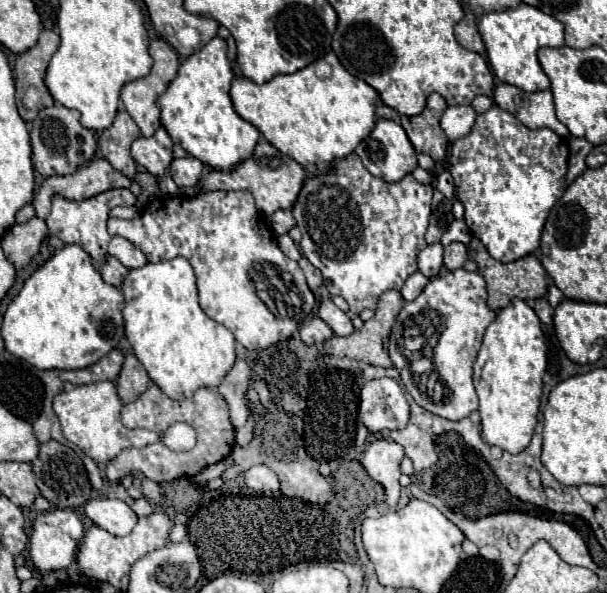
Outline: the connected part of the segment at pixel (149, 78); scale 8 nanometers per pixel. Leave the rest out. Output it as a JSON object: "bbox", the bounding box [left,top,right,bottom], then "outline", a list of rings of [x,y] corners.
{"bbox":[121,38,179,136],"outline":[[[163,38],[151,40],[149,44],[149,52],[153,58],[153,68],[145,78],[139,78],[131,84],[125,84],[121,90],[121,102],[125,106],[125,110],[131,114],[131,118],[135,120],[135,124],[139,126],[143,136],[153,136],[155,130],[161,126],[159,120],[159,106],[157,106],[157,98],[167,90],[167,86],[171,84],[171,80],[177,76],[177,68],[179,68],[179,56],[173,50],[173,46],[167,46],[167,42]]]}

